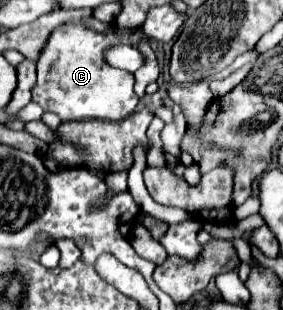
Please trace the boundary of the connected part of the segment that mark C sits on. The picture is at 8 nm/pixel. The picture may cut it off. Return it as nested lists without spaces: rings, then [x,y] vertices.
[[[61,24],[57,26],[37,60],[37,82],[31,88],[33,102],[45,112],[57,114],[63,122],[103,118],[103,120],[123,120],[137,108],[137,94],[133,92],[135,78],[131,72],[117,70],[105,62],[105,50],[111,46],[129,44],[135,46],[139,40],[151,38],[137,28],[137,32],[127,32],[117,24],[107,24],[105,32],[87,28],[85,24]]]

